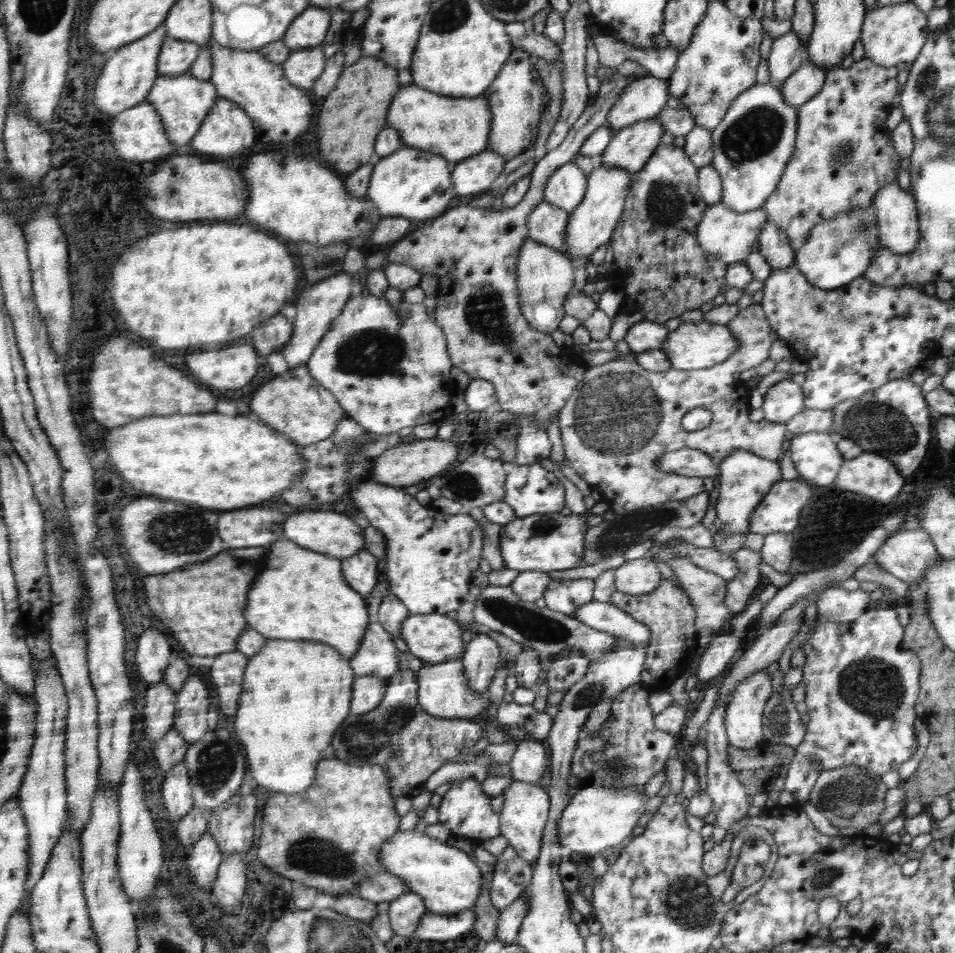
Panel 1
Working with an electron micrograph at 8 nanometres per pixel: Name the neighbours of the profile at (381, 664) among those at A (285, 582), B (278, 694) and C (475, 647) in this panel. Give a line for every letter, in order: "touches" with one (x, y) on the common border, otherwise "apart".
A: touches (361, 641)
B: touches (352, 667)
C: apart

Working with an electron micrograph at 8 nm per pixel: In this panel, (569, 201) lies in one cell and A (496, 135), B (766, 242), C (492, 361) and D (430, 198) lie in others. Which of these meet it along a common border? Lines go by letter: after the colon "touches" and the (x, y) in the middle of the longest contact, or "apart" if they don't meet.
A: apart
B: apart
C: touches (551, 173)
D: apart

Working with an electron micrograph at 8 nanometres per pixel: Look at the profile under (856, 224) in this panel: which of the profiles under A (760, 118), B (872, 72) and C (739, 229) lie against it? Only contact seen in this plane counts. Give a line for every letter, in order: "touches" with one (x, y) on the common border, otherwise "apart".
A: apart
B: touches (829, 219)
C: apart

